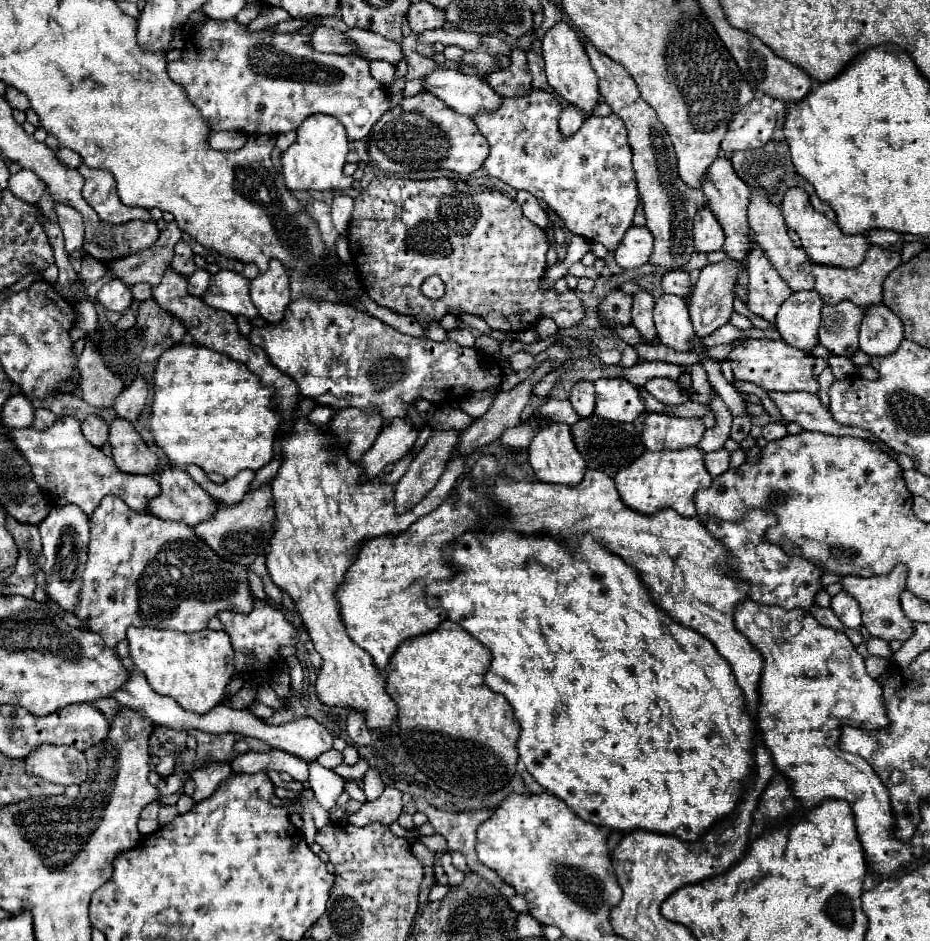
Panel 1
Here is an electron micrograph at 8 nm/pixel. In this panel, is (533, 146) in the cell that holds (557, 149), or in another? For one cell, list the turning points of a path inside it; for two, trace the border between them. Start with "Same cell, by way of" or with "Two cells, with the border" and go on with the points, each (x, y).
Same cell, by way of (543, 140)

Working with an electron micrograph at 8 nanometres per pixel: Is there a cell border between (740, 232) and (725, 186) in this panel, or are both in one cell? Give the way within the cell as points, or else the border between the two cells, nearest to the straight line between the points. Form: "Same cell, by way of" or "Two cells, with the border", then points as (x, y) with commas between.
Same cell, by way of (730, 209)

